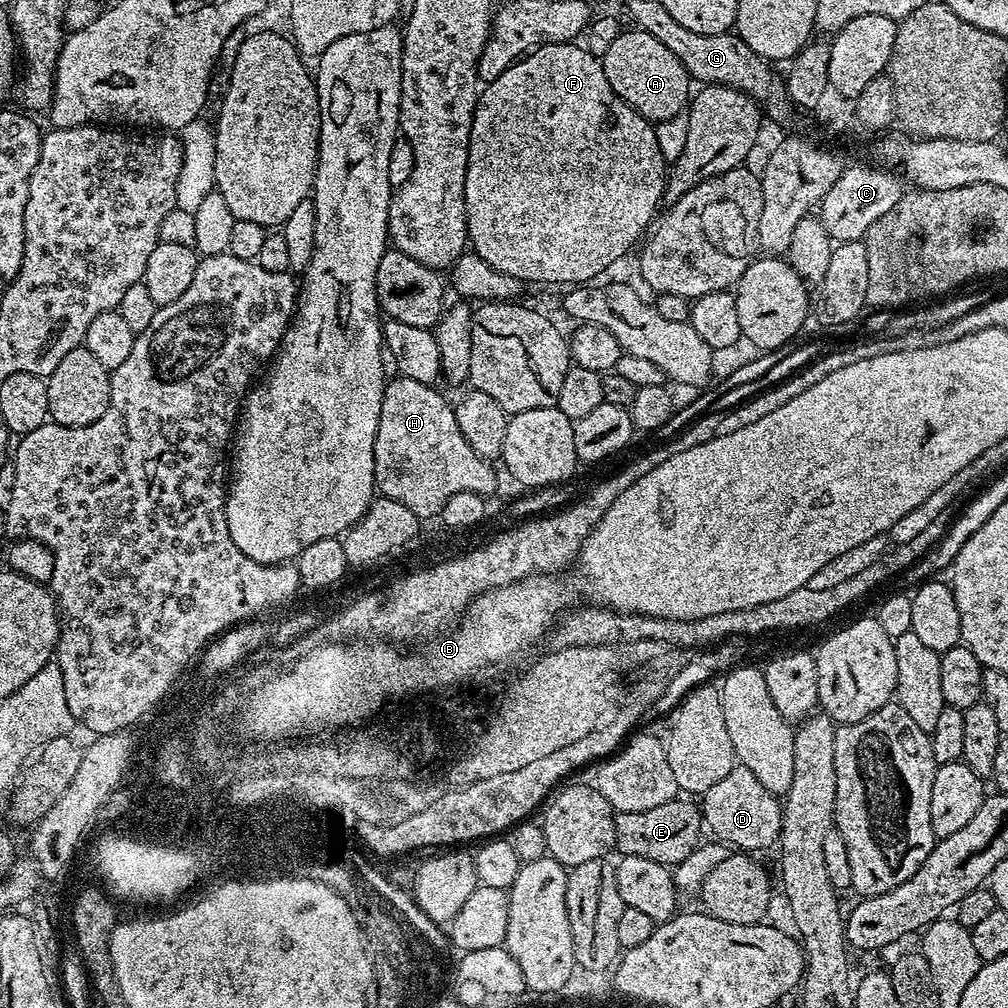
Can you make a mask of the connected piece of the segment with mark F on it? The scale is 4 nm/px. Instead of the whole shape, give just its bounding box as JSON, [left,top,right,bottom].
[464,43,666,285]

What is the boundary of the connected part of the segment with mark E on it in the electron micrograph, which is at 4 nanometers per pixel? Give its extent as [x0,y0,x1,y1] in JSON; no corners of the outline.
[610,798,702,866]

